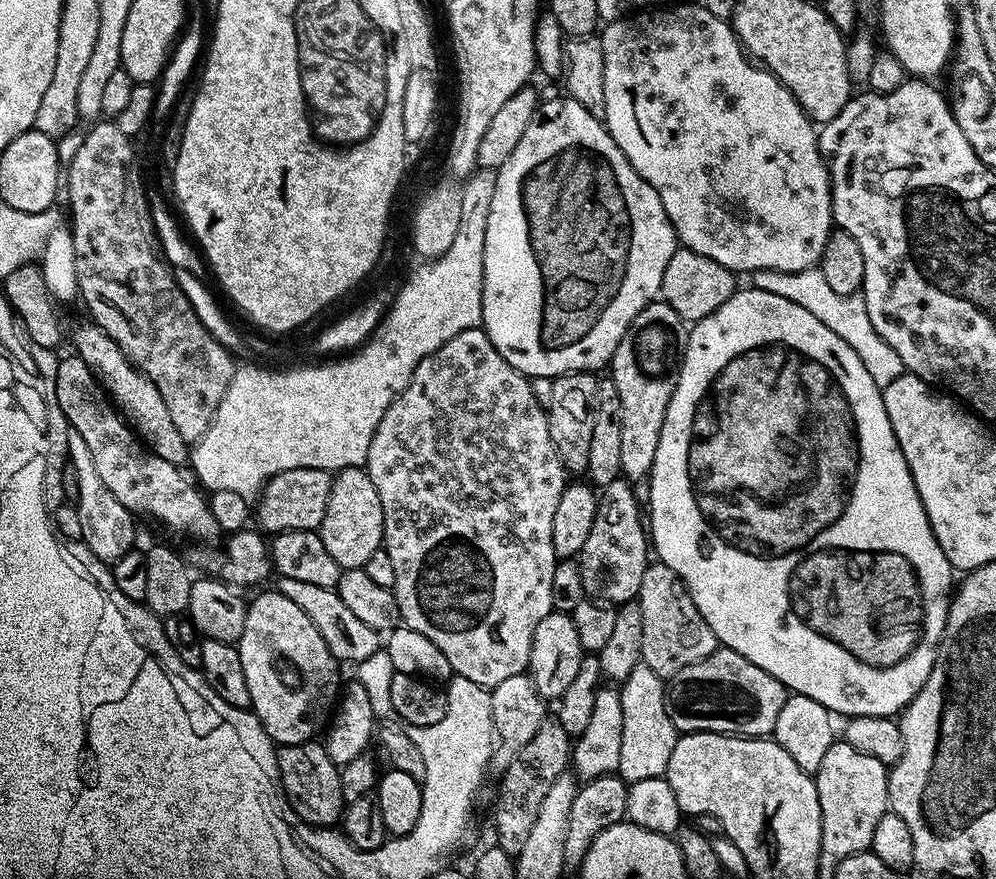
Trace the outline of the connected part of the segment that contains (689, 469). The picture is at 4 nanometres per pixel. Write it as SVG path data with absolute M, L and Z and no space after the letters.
M745 286L745 288L741 287L737 290L729 300L722 302L722 306L718 306L718 310L714 314L697 320L691 325L688 345L684 351L684 361L680 364L680 373L676 379L676 389L670 398L670 406L666 410L666 422L662 422L662 438L658 438L658 454L654 454L654 466L648 486L646 508L647 511L648 508L652 511L652 524L650 520L651 547L654 549L655 555L656 552L660 555L657 556L659 563L670 566L670 570L674 570L674 574L678 574L682 578L694 606L698 606L698 614L702 614L702 618L706 618L706 626L710 626L710 630L714 630L717 641L723 647L742 654L742 658L754 662L754 666L762 666L762 670L766 670L774 678L778 678L778 682L782 682L789 693L814 698L814 702L822 702L822 706L826 706L829 712L837 717L895 717L904 711L904 707L918 694L918 690L922 690L922 686L926 686L926 678L930 678L930 670L934 670L934 658L938 654L940 633L944 631L948 621L948 606L954 595L954 586L948 583L948 572L950 573L953 567L946 558L946 554L941 553L942 546L938 546L938 538L932 536L932 527L925 517L920 495L914 486L914 478L908 473L906 458L898 446L898 438L894 438L894 430L890 426L890 418L886 414L882 389L874 382L874 378L870 378L866 366L862 366L862 358L858 358L858 354L854 354L854 350L850 346L846 346L846 342L842 342L842 338L838 338L838 334L834 334L834 330L830 330L830 326L818 322L818 318L814 318L814 314L810 314L810 310L802 310L802 306L798 306L798 302L790 302L790 298L778 298L778 294L770 294L766 290Z

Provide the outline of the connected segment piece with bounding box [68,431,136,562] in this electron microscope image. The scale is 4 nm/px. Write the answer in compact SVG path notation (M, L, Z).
M69 431L68 434L68 459L75 472L76 483L78 484L78 500L75 507L80 513L82 522L81 541L100 560L105 562L115 562L121 560L126 553L133 551L136 540L136 524L133 513L128 511L110 490L106 490L106 482L98 478L98 470L94 466L94 461L90 454L90 449L86 446L82 434Z

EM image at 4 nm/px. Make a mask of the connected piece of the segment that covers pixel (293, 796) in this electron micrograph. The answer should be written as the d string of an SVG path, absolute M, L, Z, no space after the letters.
M323 743L286 744L276 749L276 761L280 771L280 781L284 787L284 796L288 799L288 808L294 813L296 820L305 820L319 828L335 825L344 815L346 801L342 794L340 768L326 754Z

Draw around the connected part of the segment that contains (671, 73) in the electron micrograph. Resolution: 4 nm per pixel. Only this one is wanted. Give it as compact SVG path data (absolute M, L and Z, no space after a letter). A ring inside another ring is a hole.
M703 3L676 4L673 8L648 11L640 10L627 18L605 23L599 33L602 54L606 58L606 110L602 119L622 154L626 154L630 166L634 166L638 175L647 184L654 186L654 190L658 190L658 198L662 198L662 206L674 226L677 241L698 254L706 254L706 258L714 258L714 262L737 274L751 274L758 270L801 272L817 267L828 235L834 230L834 221L832 179L828 177L828 165L820 155L820 141L813 121L809 120L794 94L786 90L776 75L750 59L731 23L722 18L714 18L714 14L710 14Z

